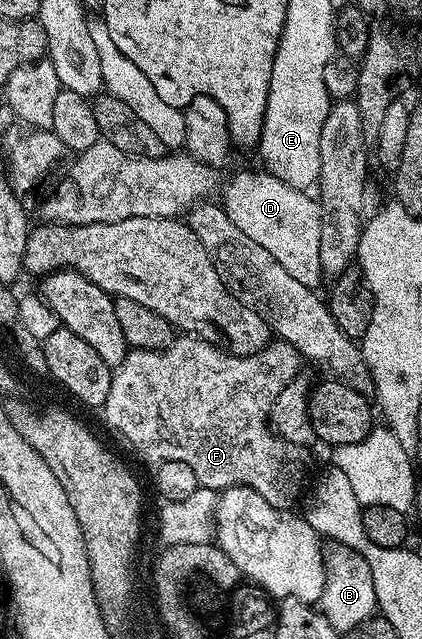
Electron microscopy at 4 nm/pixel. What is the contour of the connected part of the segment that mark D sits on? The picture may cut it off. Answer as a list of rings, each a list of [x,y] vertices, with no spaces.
[[[265,170],[238,173],[226,188],[222,205],[230,220],[250,240],[257,241],[270,252],[294,280],[315,289],[323,272],[320,262],[321,212],[319,201],[307,191],[292,185]]]

